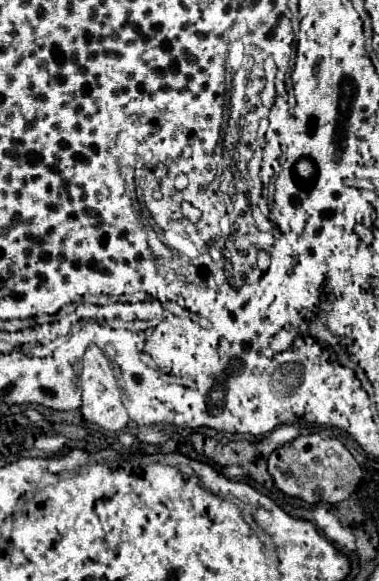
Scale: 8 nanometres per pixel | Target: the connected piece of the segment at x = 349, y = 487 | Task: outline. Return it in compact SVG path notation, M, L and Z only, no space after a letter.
M319 434L299 436L273 450L269 456L269 474L283 494L305 500L307 504L341 502L353 494L361 480L361 468L351 452L337 438L321 438Z

